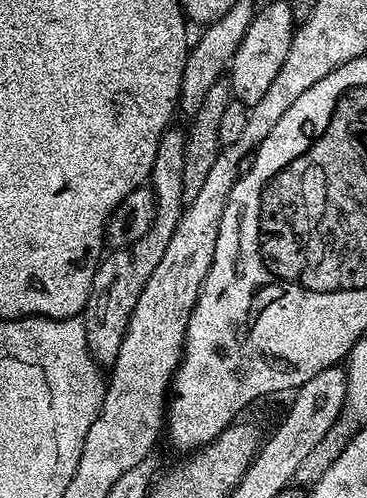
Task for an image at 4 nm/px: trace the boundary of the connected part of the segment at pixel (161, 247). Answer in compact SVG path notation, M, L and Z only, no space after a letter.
M172 125L167 128L167 132L163 134L157 145L157 157L153 157L153 169L149 180L155 200L152 227L127 248L112 250L95 270L93 285L89 289L89 301L81 318L85 325L85 341L89 345L89 353L100 365L114 363L117 349L121 349L121 341L129 325L129 317L133 317L133 309L137 309L137 297L141 297L141 289L145 289L145 281L153 277L153 269L157 269L157 261L161 261L169 245L169 237L173 237L173 229L177 229L177 221L183 216L185 204L181 189L185 185L187 136L180 128L178 131L177 127Z

